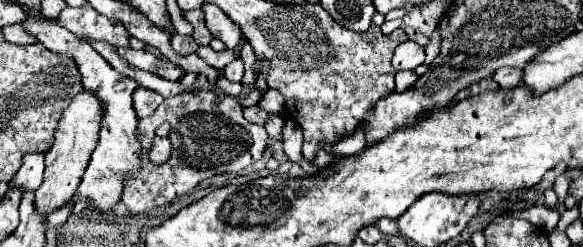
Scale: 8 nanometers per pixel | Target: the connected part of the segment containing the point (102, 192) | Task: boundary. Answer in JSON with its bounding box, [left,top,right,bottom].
[25,17,139,209]

